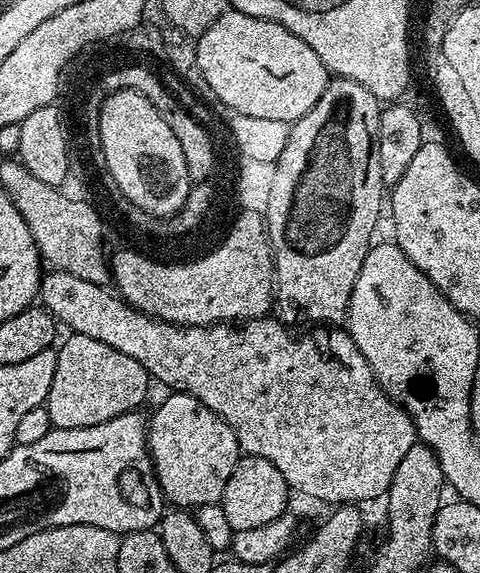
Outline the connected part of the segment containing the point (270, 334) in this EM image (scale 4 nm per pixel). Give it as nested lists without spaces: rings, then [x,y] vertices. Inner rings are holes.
[[[49,269],[40,279],[38,302],[61,327],[69,326],[67,329],[73,334],[90,336],[90,340],[102,340],[102,344],[110,344],[110,348],[138,360],[138,364],[142,364],[142,368],[146,368],[155,381],[157,378],[162,385],[169,386],[167,388],[169,391],[189,394],[202,404],[206,404],[210,412],[214,412],[222,420],[226,420],[226,424],[230,424],[241,451],[247,457],[270,460],[270,464],[274,464],[274,468],[282,472],[282,480],[286,480],[289,491],[296,493],[297,490],[308,498],[317,498],[320,502],[332,502],[331,504],[361,504],[360,502],[372,502],[375,498],[383,499],[387,495],[390,480],[394,480],[394,471],[402,461],[402,456],[406,456],[406,452],[410,452],[410,448],[417,445],[416,429],[409,414],[376,383],[370,364],[366,364],[366,356],[358,352],[358,344],[354,344],[347,329],[329,328],[320,324],[309,329],[312,330],[309,334],[291,334],[288,331],[291,329],[276,316],[245,318],[237,322],[216,322],[212,326],[176,326],[173,322],[162,322],[158,318],[151,318],[149,314],[135,310],[120,297],[119,293],[108,289],[107,285],[99,286],[90,280],[70,276],[70,272],[65,270]]]

